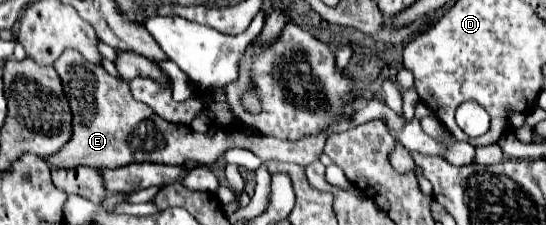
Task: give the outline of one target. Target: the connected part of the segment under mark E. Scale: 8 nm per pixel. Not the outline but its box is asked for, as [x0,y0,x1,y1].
[47,50,405,168]

